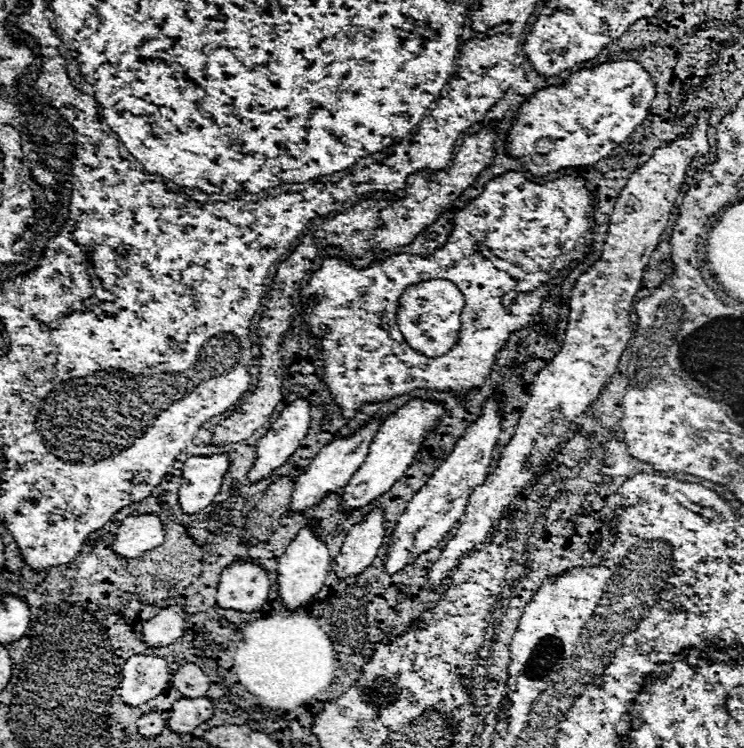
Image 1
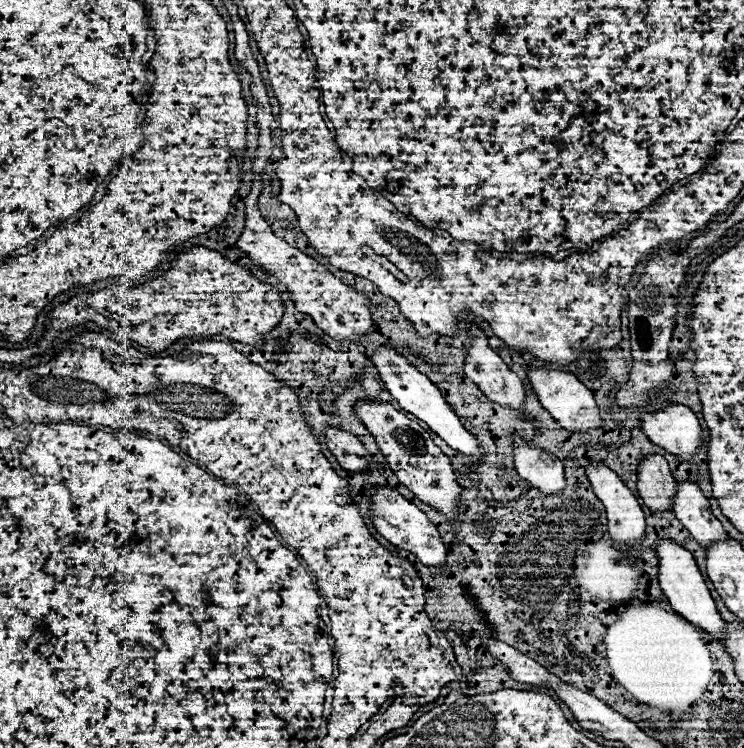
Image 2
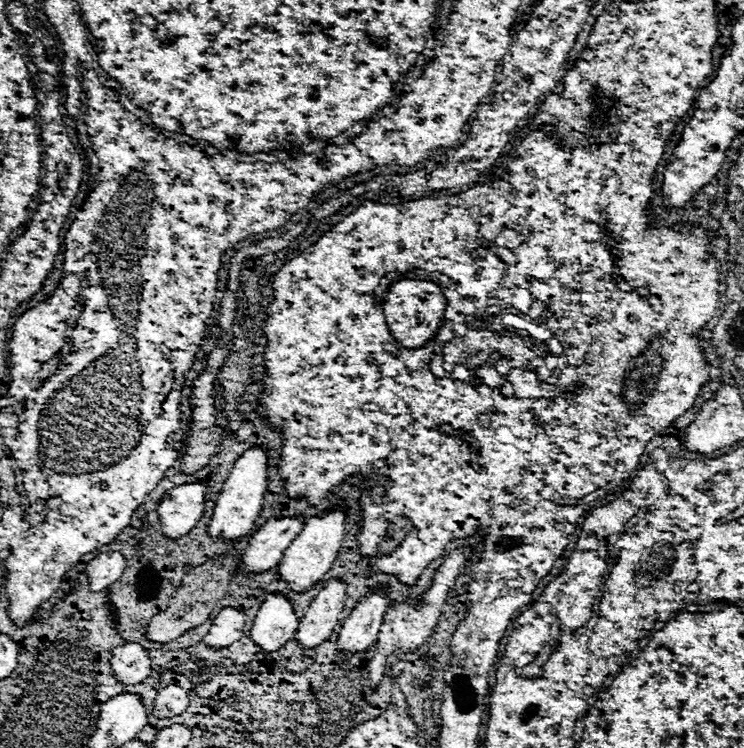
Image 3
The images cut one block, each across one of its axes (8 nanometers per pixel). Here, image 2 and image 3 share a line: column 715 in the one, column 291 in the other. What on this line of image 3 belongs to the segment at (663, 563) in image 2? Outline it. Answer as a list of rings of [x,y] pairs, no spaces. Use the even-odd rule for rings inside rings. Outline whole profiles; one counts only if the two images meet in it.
[[[266,594],[254,618],[250,636],[262,650],[274,652],[294,638],[298,624],[300,620],[294,606],[284,594]]]

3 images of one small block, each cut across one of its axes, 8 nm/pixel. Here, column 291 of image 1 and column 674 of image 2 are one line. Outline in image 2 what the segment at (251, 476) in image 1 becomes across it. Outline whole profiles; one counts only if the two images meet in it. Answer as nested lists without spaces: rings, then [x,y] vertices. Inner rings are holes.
[[[668,404],[652,414],[644,414],[642,428],[652,444],[668,450],[682,462],[690,462],[702,446],[702,426],[696,414],[682,404]]]

